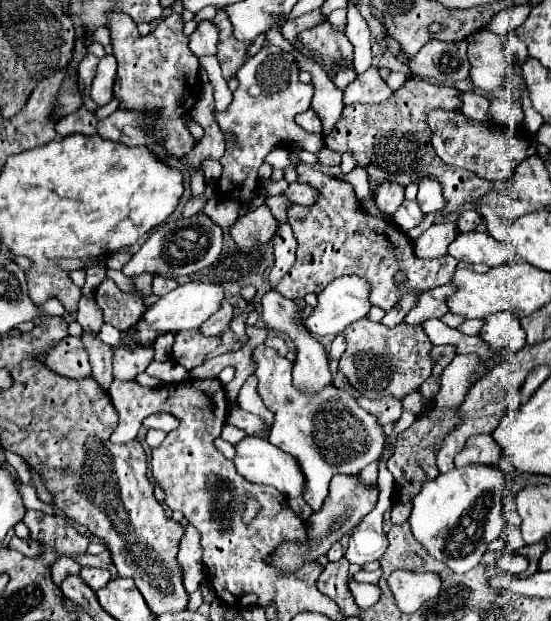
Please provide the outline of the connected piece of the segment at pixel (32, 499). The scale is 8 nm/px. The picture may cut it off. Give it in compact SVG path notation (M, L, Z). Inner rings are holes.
M18 483L18 491L20 491L22 499L24 499L26 509L36 509L36 511L44 511L44 513L54 513L54 509L52 509L48 503L40 501L40 497L38 497L38 493L36 493L34 489L28 489L26 485Z

